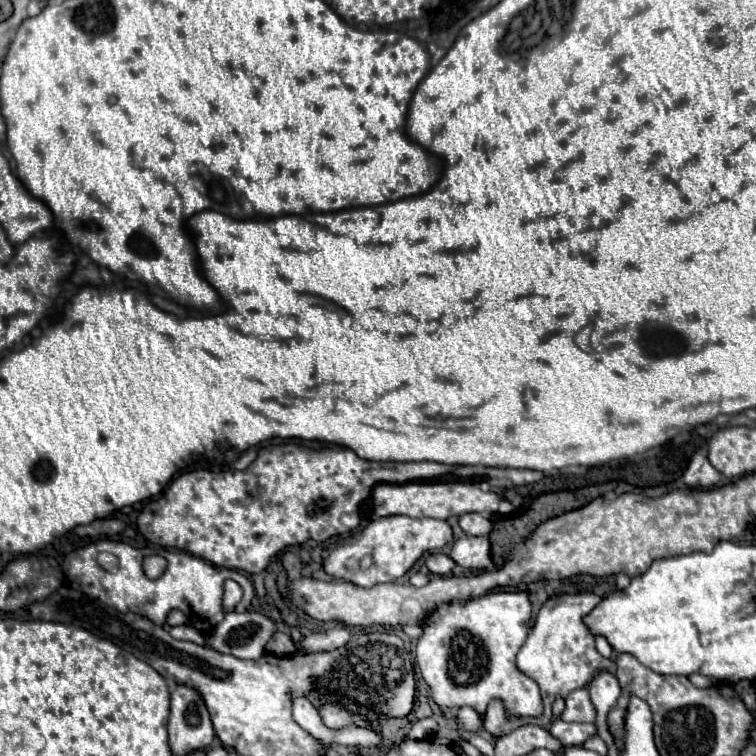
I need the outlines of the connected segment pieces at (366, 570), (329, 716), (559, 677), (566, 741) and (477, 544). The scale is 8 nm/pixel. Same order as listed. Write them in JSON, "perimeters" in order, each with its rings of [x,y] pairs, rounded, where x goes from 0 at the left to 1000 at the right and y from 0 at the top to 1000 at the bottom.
{"perimeters":[[[[511,683],[489,690],[480,701],[468,704],[454,720],[434,725],[426,750],[442,765],[452,765],[474,775],[495,775],[503,770],[521,770],[524,765],[534,762],[561,730],[582,728],[595,717],[598,698],[590,688]]],[[[429,931],[423,937],[423,947],[426,955],[439,966],[450,966],[458,960],[484,960],[484,947],[479,947],[476,942],[460,942],[458,934]]],[[[770,783],[770,786],[733,788],[717,802],[717,807],[712,810],[709,825],[698,839],[698,847],[685,862],[683,881],[690,892],[696,892],[714,907],[714,918],[720,926],[720,944],[714,950],[685,950],[680,955],[672,955],[669,963],[664,963],[664,958],[661,963],[643,963],[643,968],[651,971],[651,976],[669,974],[693,958],[709,958],[717,963],[725,960],[730,952],[728,934],[735,923],[749,923],[757,913],[775,907],[788,894],[788,889],[796,884],[807,884],[810,892],[815,889],[812,876],[791,865],[786,854],[786,839],[772,825],[772,815],[778,815],[791,799],[794,799],[794,788]]],[[[735,950],[735,955],[730,955],[728,960],[728,971],[738,976],[746,987],[759,987],[759,984],[765,987],[775,981],[780,974],[786,974],[788,963],[783,958],[757,958]]],[[[614,709],[601,717],[595,738],[611,751],[632,751],[632,754],[653,754],[653,743],[648,735],[646,709]]]]}

